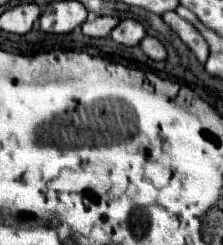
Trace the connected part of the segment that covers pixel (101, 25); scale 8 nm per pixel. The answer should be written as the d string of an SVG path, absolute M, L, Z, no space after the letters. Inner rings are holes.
M91 17L81 25L81 31L87 37L99 39L99 37L107 37L117 27L117 23L119 23L117 17Z

